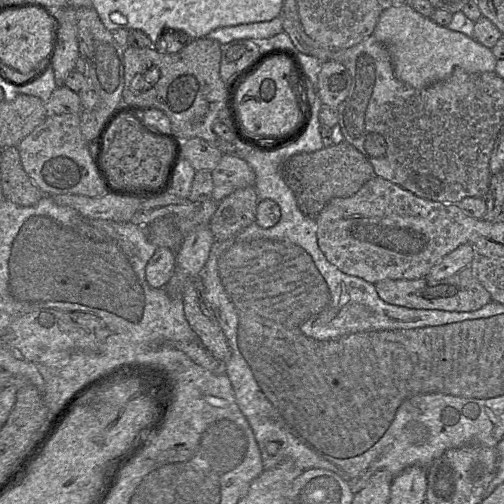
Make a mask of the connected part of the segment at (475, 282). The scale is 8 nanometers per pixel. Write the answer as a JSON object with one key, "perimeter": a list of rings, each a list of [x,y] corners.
{"perimeter":[[[470,266],[442,280],[424,276],[414,280],[384,279],[375,284],[380,299],[388,304],[411,309],[443,310],[450,312],[474,311],[491,301],[489,292],[473,274]]]}

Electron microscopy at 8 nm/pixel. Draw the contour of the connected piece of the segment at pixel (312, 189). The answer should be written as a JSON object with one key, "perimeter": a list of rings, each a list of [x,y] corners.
{"perimeter":[[[346,141],[291,155],[280,164],[280,175],[294,193],[300,210],[310,218],[316,218],[330,200],[350,197],[376,177],[371,163]]]}

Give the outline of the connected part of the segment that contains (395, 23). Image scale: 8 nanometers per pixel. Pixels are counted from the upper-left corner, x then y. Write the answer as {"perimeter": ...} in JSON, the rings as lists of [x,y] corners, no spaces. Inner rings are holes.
{"perimeter":[[[409,2],[398,7],[384,5],[373,36],[389,52],[396,77],[416,89],[447,79],[456,67],[469,73],[494,72],[498,60],[490,48],[421,15]]]}

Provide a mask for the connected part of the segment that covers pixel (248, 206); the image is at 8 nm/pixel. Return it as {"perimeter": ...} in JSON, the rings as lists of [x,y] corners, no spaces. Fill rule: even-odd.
{"perimeter":[[[254,186],[239,188],[230,195],[217,202],[217,209],[209,222],[209,227],[215,241],[223,241],[231,238],[241,230],[256,222],[256,208],[258,195]]]}

